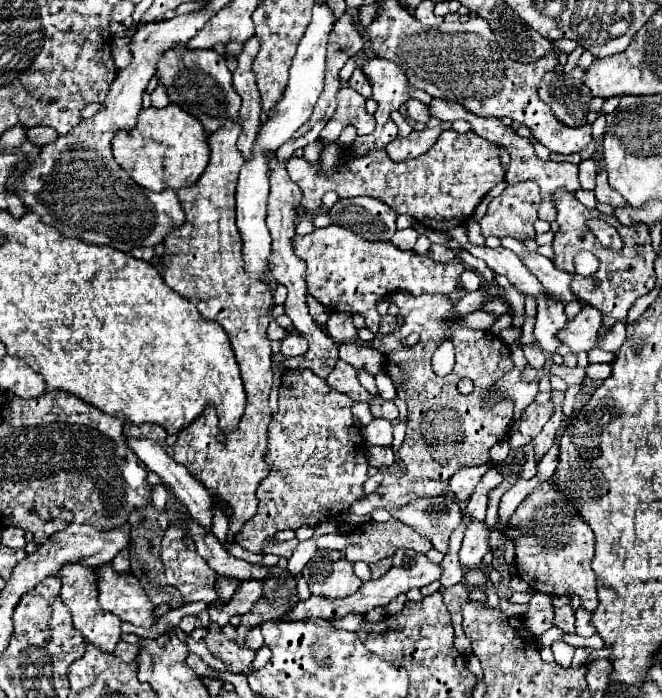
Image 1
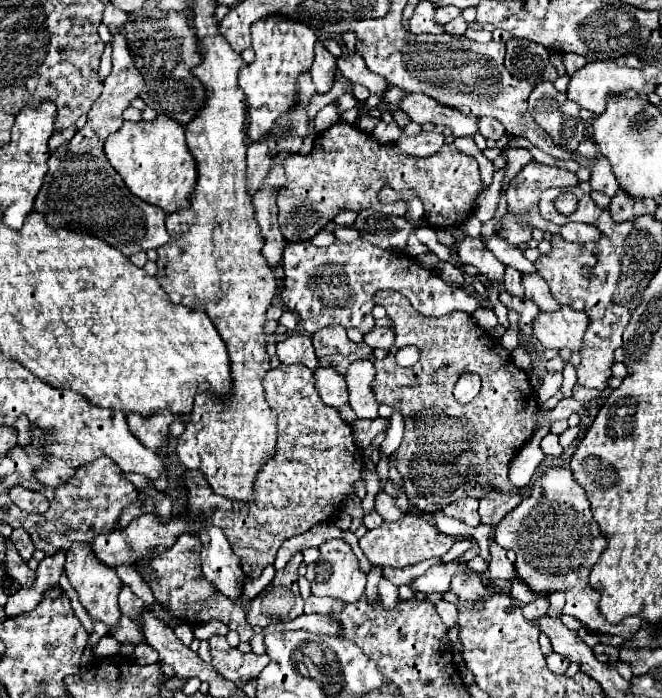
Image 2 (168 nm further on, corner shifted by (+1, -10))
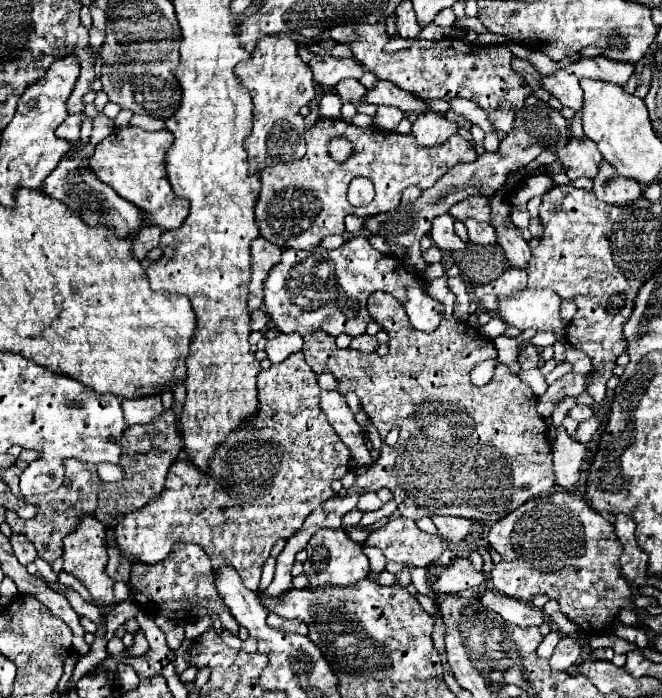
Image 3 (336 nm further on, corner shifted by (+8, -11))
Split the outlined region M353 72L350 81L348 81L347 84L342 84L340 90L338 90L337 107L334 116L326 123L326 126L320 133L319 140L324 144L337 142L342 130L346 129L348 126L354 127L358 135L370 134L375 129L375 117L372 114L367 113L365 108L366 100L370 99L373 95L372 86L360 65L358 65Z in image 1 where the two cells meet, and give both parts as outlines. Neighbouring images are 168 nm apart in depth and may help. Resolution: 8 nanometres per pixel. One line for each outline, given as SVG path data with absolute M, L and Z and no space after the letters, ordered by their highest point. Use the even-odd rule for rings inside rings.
M358 65L353 72L354 73L352 73L350 81L348 81L346 85L355 89L357 93L360 93L360 96L370 99L373 95L373 90L368 77L364 74L363 69L361 69L361 66Z
M342 84L337 94L337 107L334 116L326 123L319 140L324 144L335 143L348 126L354 127L358 135L370 134L375 129L375 117L367 113L366 98L355 89Z

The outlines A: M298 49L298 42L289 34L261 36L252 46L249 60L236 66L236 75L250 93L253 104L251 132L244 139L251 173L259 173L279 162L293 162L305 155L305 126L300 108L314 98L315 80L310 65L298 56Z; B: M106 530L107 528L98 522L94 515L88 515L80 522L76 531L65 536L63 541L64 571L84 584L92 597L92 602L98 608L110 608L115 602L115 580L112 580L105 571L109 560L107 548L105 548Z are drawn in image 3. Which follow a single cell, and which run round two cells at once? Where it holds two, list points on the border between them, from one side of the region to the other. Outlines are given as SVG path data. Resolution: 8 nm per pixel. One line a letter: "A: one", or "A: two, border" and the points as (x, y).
A: one
B: one

